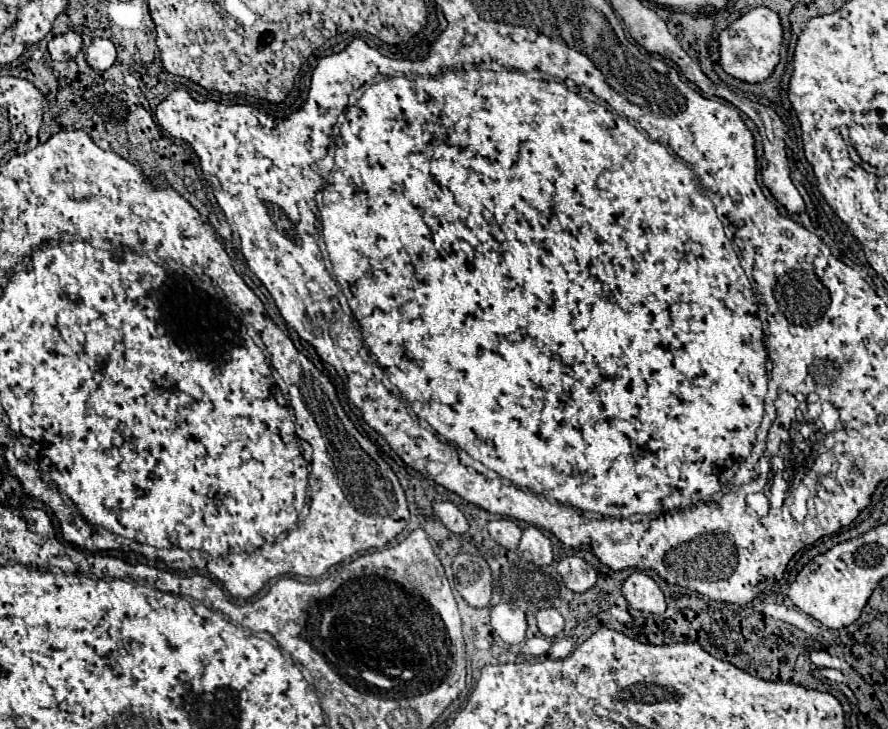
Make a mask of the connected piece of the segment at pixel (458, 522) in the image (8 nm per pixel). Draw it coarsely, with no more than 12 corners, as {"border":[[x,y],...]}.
{"border":[[451,502],[433,504],[435,514],[453,534],[465,534],[469,522]]}

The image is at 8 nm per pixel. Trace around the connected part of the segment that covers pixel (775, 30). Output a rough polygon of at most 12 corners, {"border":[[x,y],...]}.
{"border":[[753,8],[719,34],[721,68],[757,84],[779,62],[783,28]]}

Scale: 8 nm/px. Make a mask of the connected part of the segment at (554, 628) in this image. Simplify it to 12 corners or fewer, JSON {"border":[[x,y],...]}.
{"border":[[555,608],[537,612],[543,636],[555,638],[563,632],[565,620]]}

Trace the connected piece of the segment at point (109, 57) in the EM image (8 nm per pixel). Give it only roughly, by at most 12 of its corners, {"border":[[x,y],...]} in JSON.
{"border":[[93,38],[85,56],[91,68],[107,70],[117,58],[115,44]]}

